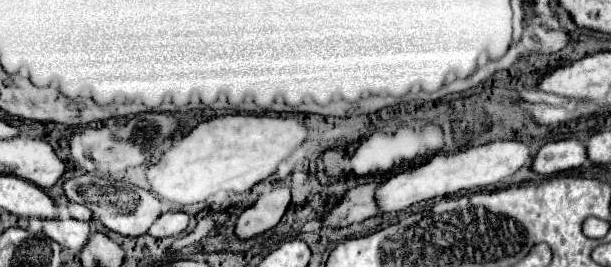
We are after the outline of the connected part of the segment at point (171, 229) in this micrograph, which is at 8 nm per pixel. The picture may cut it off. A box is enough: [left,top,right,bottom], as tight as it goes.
[149,211,189,237]

